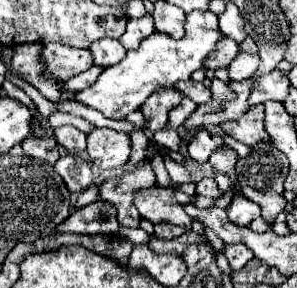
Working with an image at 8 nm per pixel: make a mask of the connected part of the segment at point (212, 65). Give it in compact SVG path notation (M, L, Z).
M222 37L222 41L218 41L218 45L214 47L214 53L210 53L210 57L206 57L206 71L216 71L220 67L228 67L234 59L234 51L240 51L238 43L230 37Z

